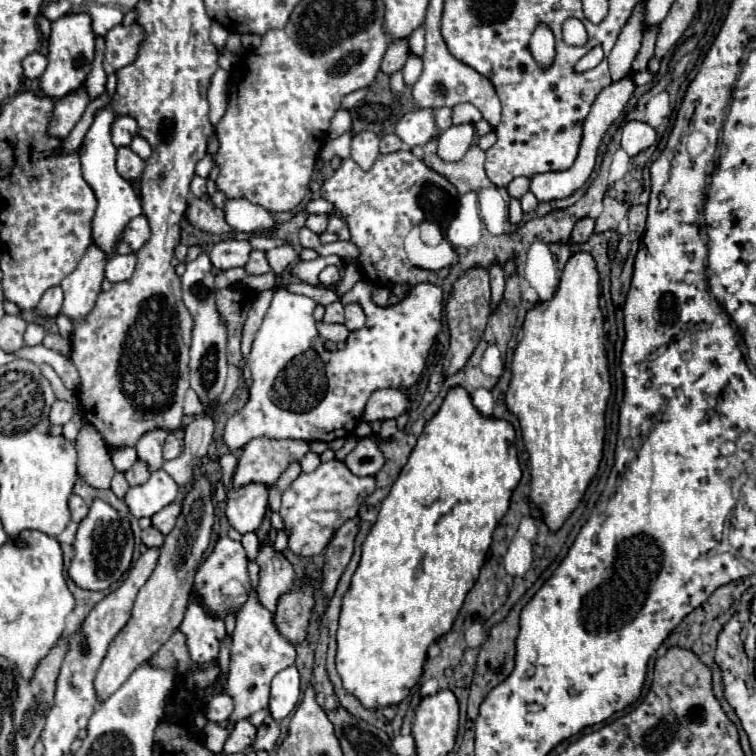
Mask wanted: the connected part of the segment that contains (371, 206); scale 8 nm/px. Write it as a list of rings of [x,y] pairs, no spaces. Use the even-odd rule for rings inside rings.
[[[411,151],[379,155],[369,171],[361,171],[353,159],[343,159],[335,175],[323,183],[321,197],[333,203],[333,215],[347,223],[351,243],[359,249],[359,271],[363,279],[375,285],[407,283],[409,287],[415,287],[417,283],[443,281],[445,273],[421,271],[409,263],[407,255],[403,253],[403,239],[423,219],[433,217],[433,213],[441,223],[447,223],[455,213],[459,193],[443,175],[429,169]]]

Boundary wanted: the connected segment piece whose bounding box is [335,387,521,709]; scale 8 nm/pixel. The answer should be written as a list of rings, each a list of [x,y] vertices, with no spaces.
[[[453,387],[449,389],[441,409],[437,411],[437,415],[425,425],[423,435],[419,437],[407,465],[401,469],[399,479],[393,483],[391,493],[385,497],[383,507],[377,515],[377,521],[371,529],[371,533],[367,535],[365,543],[363,543],[363,553],[361,553],[361,561],[357,571],[353,573],[351,585],[347,589],[347,593],[343,595],[343,607],[341,607],[341,617],[339,617],[339,629],[337,629],[337,657],[335,657],[335,665],[337,665],[337,673],[341,675],[343,687],[347,693],[355,695],[361,705],[365,709],[381,709],[381,707],[389,707],[389,705],[399,705],[409,691],[413,689],[413,685],[419,681],[421,673],[423,673],[423,663],[427,657],[427,647],[437,641],[441,635],[449,633],[453,627],[453,621],[463,605],[463,599],[467,595],[467,591],[473,587],[473,583],[479,577],[479,569],[483,565],[485,553],[491,545],[491,535],[493,529],[497,527],[497,523],[501,521],[501,517],[505,515],[505,511],[509,509],[509,499],[513,489],[517,487],[521,479],[521,467],[517,461],[517,449],[515,449],[515,429],[511,427],[511,423],[503,421],[503,419],[489,419],[483,417],[471,403],[469,393],[463,387]]]

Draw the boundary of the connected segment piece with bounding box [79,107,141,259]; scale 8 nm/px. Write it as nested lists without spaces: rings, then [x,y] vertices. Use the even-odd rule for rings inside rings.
[[[111,107],[97,109],[93,125],[89,127],[89,131],[83,139],[83,145],[79,149],[83,179],[89,183],[89,187],[95,193],[95,199],[97,199],[97,209],[91,219],[91,241],[105,253],[107,259],[117,255],[117,245],[123,237],[123,229],[127,227],[127,223],[133,217],[141,215],[141,201],[137,197],[137,193],[133,191],[131,183],[127,179],[123,179],[115,169],[117,147],[111,141],[111,125],[113,125],[115,117],[117,115]]]

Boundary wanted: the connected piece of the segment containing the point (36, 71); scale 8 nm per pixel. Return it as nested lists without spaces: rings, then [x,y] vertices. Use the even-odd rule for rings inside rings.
[[[31,53],[23,61],[23,77],[25,79],[39,79],[47,67],[47,57],[41,53]]]

